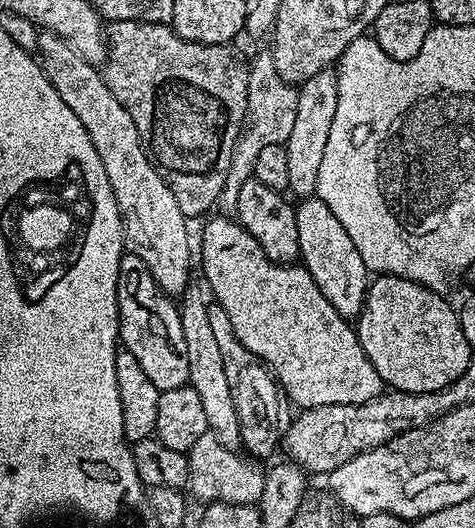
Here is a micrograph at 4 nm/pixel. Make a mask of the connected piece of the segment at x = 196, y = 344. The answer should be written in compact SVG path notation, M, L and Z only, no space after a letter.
M188 293L179 300L182 337L186 337L186 361L190 365L187 386L198 393L206 412L208 430L222 445L236 449L241 446L238 409L234 409L234 397L230 397L230 381L226 381L226 369L222 365L222 353L210 326L209 304L198 296Z

